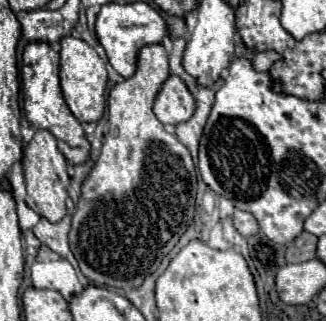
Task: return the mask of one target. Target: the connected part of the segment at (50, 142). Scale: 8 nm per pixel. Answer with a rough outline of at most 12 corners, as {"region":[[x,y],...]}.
{"region":[[48,130],[24,150],[26,204],[66,216],[66,158]]}

